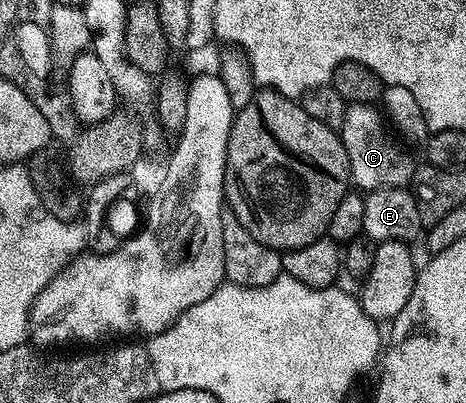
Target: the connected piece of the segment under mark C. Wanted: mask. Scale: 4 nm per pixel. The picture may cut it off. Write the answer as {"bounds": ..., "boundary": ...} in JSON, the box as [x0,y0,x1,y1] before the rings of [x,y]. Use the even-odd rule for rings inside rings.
{"bounds":[339,102,415,192],"boundary":[[[368,102],[346,105],[339,133],[343,148],[347,148],[349,176],[352,185],[358,191],[368,192],[379,188],[408,187],[412,183],[415,161],[413,162],[411,155],[401,151],[400,144],[389,135],[389,132],[391,133],[390,127],[387,125],[382,111],[376,105]]]}

